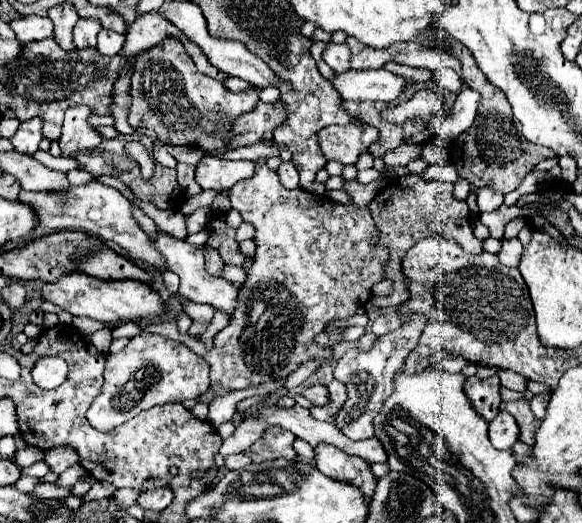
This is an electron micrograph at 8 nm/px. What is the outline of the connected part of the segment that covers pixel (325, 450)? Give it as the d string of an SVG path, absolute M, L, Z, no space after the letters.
M317 445L315 461L323 475L355 485L363 493L365 503L371 503L375 477L369 473L369 465L365 461L359 461L359 457L351 457L347 453L339 453L339 449L331 449L331 445Z

